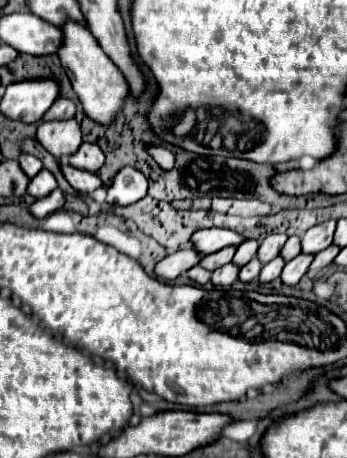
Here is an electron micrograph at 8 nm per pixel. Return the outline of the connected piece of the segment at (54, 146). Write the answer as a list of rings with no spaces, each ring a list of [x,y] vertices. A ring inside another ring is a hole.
[[[75,118],[61,122],[43,122],[37,128],[37,140],[57,160],[67,160],[83,142],[81,126]]]

